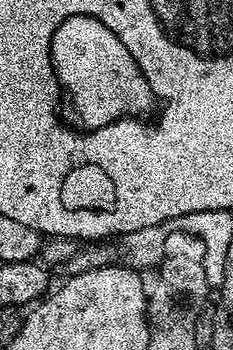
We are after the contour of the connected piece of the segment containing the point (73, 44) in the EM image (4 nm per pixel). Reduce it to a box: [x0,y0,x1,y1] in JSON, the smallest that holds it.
[52,21,154,129]

